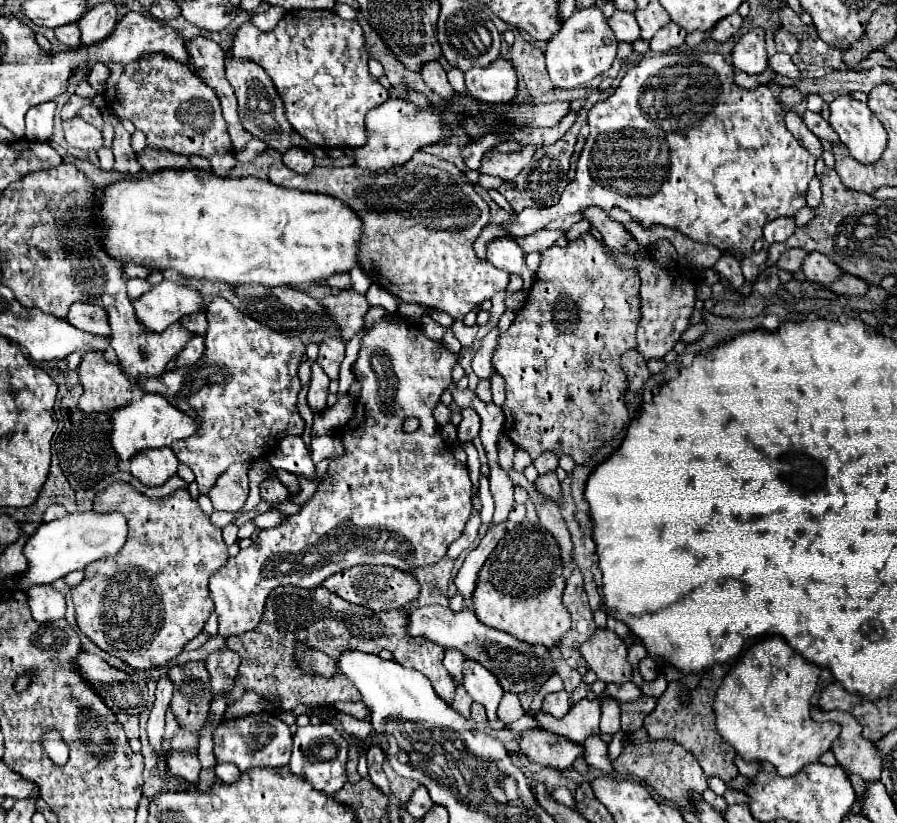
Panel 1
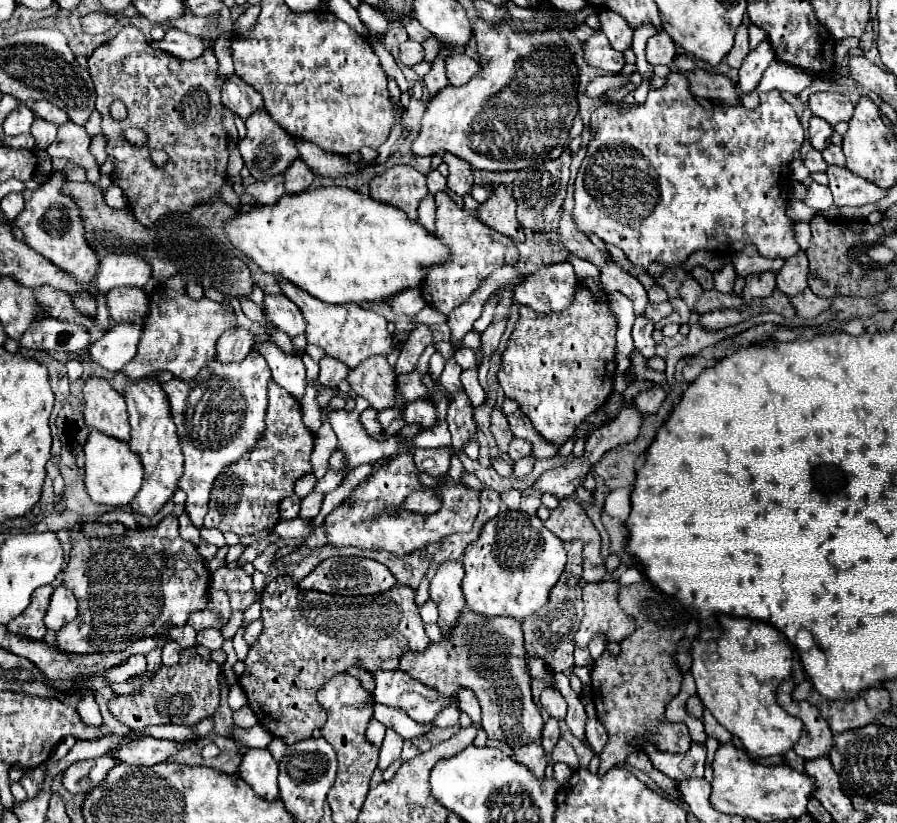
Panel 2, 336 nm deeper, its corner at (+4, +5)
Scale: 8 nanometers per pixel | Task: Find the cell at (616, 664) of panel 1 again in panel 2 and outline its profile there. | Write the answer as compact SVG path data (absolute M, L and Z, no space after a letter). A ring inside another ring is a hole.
M606 579L602 583L588 583L584 587L584 619L574 635L574 645L586 649L594 637L606 637L608 643L620 643L634 633L634 619L626 615L618 601L618 583Z

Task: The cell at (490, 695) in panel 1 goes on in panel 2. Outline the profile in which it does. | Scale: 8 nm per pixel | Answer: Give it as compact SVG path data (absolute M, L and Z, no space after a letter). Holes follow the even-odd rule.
M446 561L438 567L436 577L430 581L430 599L438 605L438 627L448 639L452 635L452 627L456 625L456 619L466 609L464 595L460 589L464 577L464 567L460 561Z

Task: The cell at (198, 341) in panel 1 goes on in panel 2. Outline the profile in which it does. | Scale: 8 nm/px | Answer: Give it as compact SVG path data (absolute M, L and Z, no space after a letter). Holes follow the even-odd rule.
M234 327L230 331L224 331L224 335L220 335L218 339L216 359L222 363L242 361L252 351L252 343L254 343L254 335L244 329Z

